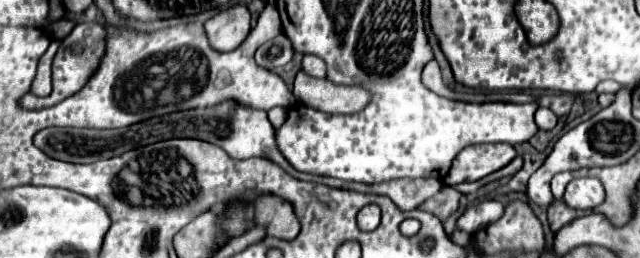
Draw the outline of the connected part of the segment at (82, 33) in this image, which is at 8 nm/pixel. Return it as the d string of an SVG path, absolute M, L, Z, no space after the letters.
M84 21L84 23L76 23L76 27L72 29L72 33L68 37L62 39L62 45L54 57L54 63L52 63L52 93L48 97L22 97L20 105L24 107L30 107L30 109L42 109L42 107L50 107L50 105L56 105L60 103L62 99L78 93L88 81L90 77L96 73L104 53L106 53L106 25L102 23L96 23L96 21Z

